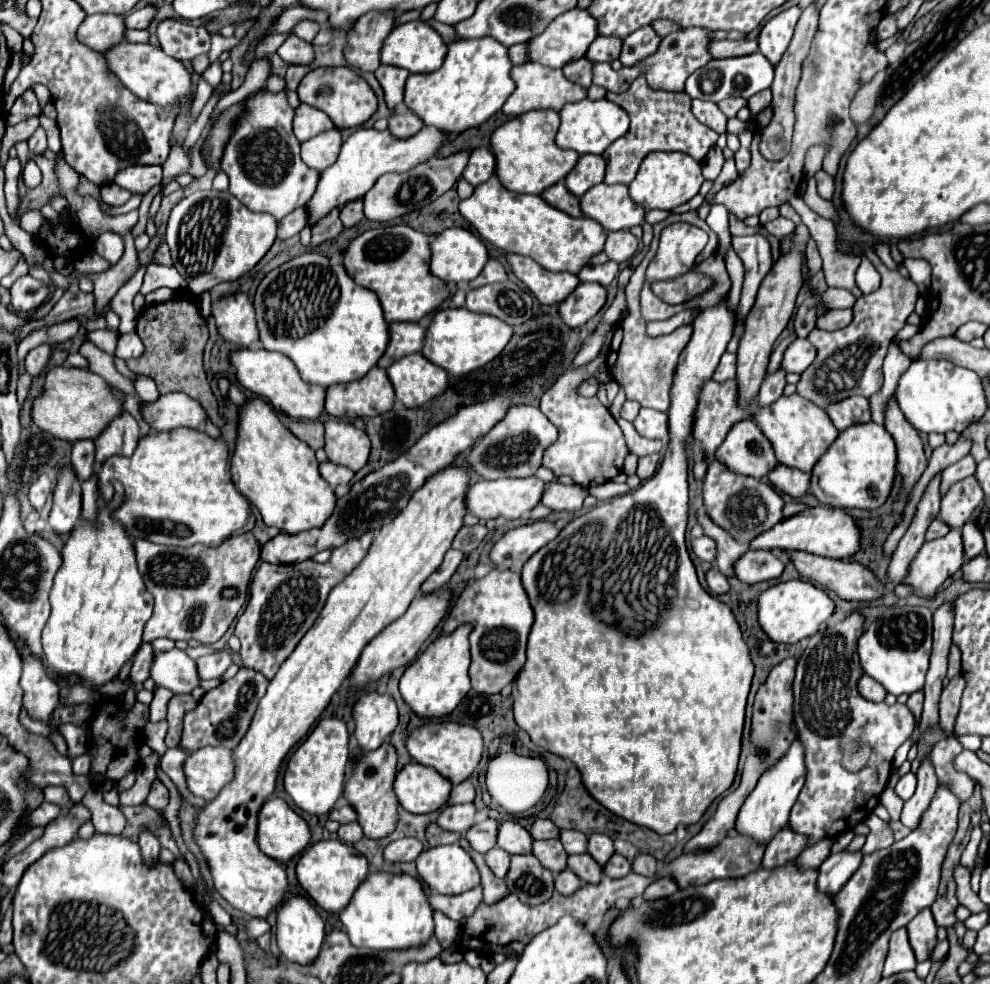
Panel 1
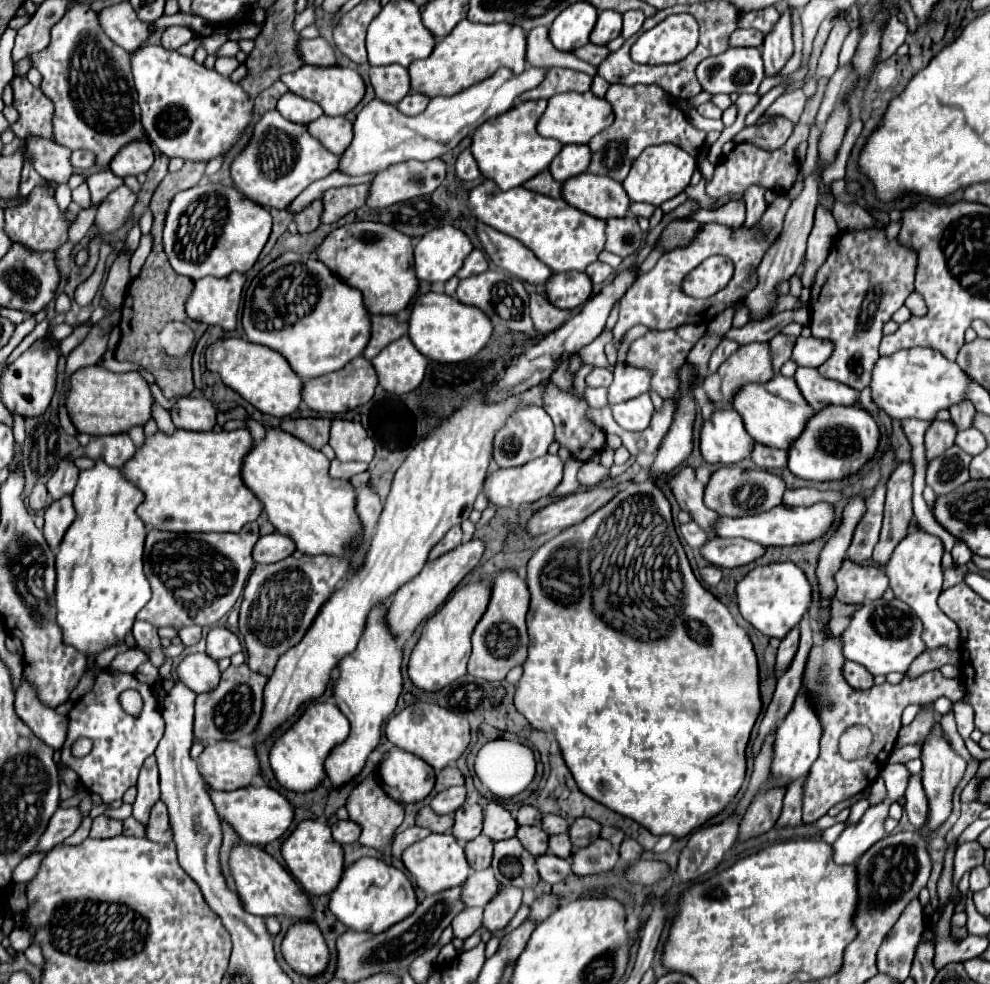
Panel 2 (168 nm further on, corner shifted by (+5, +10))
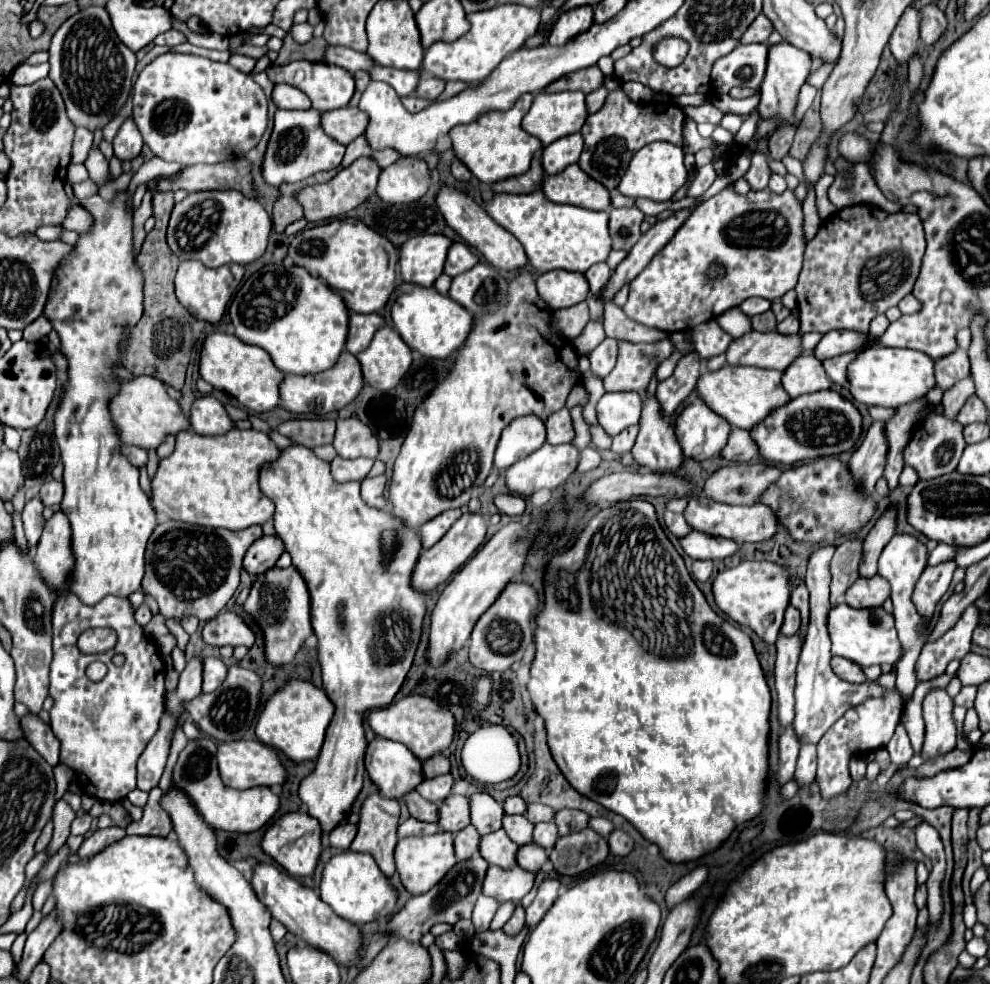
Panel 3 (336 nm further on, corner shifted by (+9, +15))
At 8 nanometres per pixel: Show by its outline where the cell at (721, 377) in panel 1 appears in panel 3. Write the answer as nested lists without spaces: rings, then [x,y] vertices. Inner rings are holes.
[[[712,319],[706,321],[704,325],[696,325],[692,329],[688,329],[692,341],[694,341],[694,351],[702,357],[702,359],[710,359],[714,355],[720,355],[728,349],[728,345],[732,343],[732,337]]]

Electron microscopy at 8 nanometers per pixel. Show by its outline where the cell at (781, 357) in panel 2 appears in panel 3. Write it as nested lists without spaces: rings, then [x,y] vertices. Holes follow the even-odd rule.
[[[788,315],[782,323],[778,323],[778,331],[784,335],[792,335],[798,333],[798,319],[794,315]]]

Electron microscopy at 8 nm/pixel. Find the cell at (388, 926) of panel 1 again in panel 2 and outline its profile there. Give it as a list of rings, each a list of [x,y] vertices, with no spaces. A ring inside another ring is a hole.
[[[360,858],[344,870],[338,888],[330,896],[332,914],[354,932],[380,934],[402,922],[418,906],[416,892],[406,874],[380,858]]]

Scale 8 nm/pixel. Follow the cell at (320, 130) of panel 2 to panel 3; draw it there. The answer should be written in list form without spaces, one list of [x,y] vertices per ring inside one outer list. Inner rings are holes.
[[[342,107],[322,113],[324,131],[342,145],[348,145],[358,135],[362,135],[366,125],[368,125],[368,115],[358,107]]]

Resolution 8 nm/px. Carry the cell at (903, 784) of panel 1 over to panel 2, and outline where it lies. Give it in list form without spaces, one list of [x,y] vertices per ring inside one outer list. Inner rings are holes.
[[[912,774],[912,778],[908,778],[908,790],[904,792],[904,798],[906,798],[906,814],[912,822],[912,826],[916,830],[920,830],[920,826],[924,826],[926,822],[926,812],[928,812],[928,802],[926,802],[926,796],[924,796],[924,790],[922,790],[922,782],[920,782],[920,776]]]

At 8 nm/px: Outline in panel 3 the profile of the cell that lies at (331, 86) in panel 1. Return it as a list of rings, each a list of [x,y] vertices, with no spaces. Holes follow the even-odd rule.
[[[292,61],[288,65],[270,65],[266,73],[274,85],[288,83],[302,89],[310,97],[312,107],[318,111],[332,111],[332,109],[346,107],[354,95],[354,77],[346,69],[340,69],[338,65],[314,63],[314,61]]]

